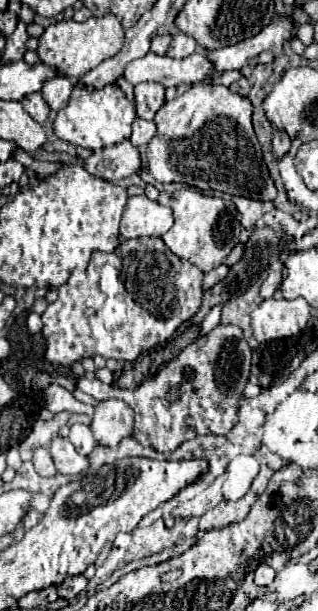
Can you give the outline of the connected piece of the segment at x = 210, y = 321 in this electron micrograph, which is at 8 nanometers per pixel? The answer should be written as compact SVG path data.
M217 305L217 307L213 307L213 309L207 313L207 317L203 319L201 329L199 329L199 335L207 335L213 327L219 325L219 319L221 319L221 307Z

